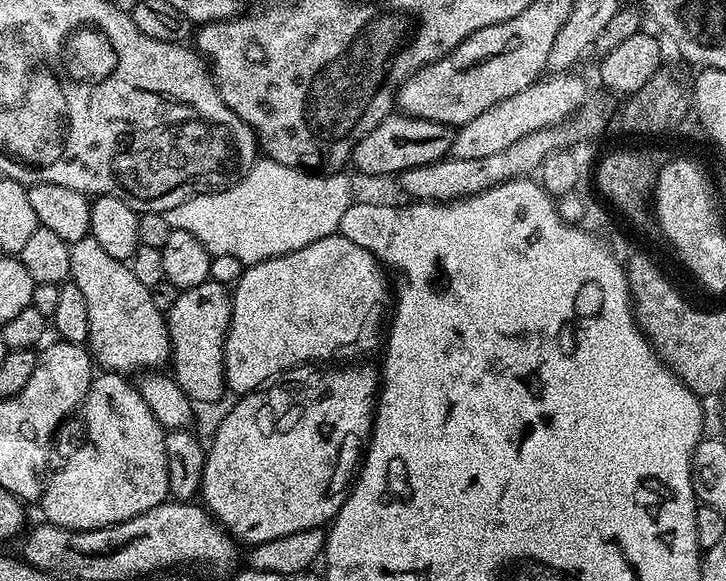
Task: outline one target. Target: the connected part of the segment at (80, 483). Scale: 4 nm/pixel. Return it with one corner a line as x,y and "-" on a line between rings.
101,371
79,408
56,429
54,448
58,459
47,473
44,494
38,501
39,507
44,507
43,519
47,523
75,532
109,528
138,514
146,514
146,510
154,510
154,506
169,499
165,429
154,418
150,406
146,406
139,387
128,380
131,379
127,375

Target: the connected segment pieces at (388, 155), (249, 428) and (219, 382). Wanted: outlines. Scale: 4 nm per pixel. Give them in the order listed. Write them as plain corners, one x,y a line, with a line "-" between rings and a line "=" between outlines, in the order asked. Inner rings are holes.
393,114
382,118
358,146
354,146
351,163
364,176
392,176
407,168
445,159
452,151
453,129
442,122
430,122
421,116
=
356,362
351,366
332,366
329,372
324,372
321,374
317,380
312,380
309,384
304,384
300,389
296,388
272,388
276,386
265,386
257,391
250,392
239,397
240,400
224,417
220,420
220,425
216,428
216,433
212,436
212,445
209,443
206,448
206,455
204,458
204,473
202,474
202,482
200,483
200,491
198,493
199,499
202,501
205,509
212,513
217,522
224,527
224,531
232,537
233,540
239,542
244,546
251,546
254,544
261,544
262,542
270,542
270,538
282,538
282,534
294,534
298,530
310,530
311,528
324,528
325,525
329,523
335,517
336,512
344,504
344,497
348,495
350,491
350,485
353,483
354,477
358,472
358,465
361,463
362,457
366,451
366,445
372,434
372,422
374,419
374,413
376,410
376,405
378,403
378,393
380,390
380,373
374,367
371,368
370,365
364,364
368,362
=
212,279
183,289
172,309
166,313
168,341
172,343
171,375
197,405
212,404
220,395
225,395
224,343
228,337
231,313
229,289

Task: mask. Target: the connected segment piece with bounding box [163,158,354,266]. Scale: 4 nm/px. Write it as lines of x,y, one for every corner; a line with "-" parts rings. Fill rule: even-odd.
260,158
235,184
221,188
219,192
186,198
186,202
178,202
178,206
163,213
172,230
186,230
186,234
194,234
194,238
198,238
198,242
202,242
202,246
206,246
213,256
234,255
245,266
257,264
302,250
302,246
310,246
310,242
318,242
318,238
337,235
342,214
346,214
354,202
352,188
342,177
340,174
313,174
303,168
282,166
273,160

